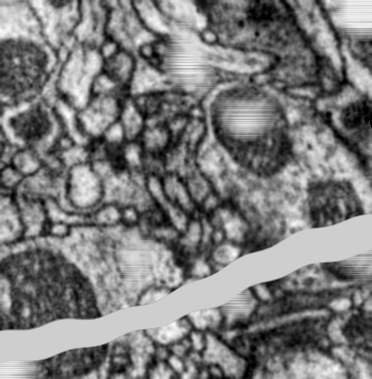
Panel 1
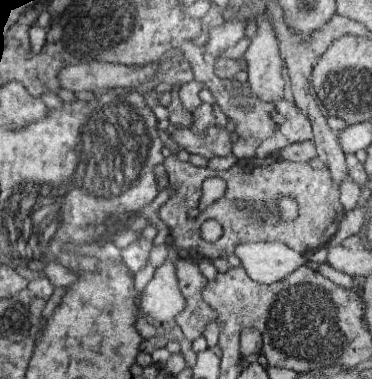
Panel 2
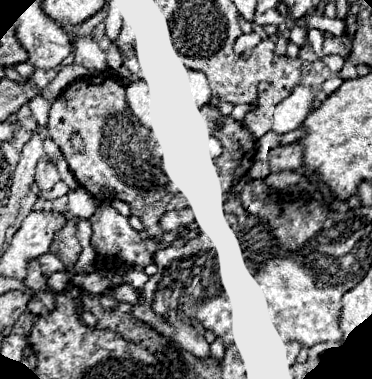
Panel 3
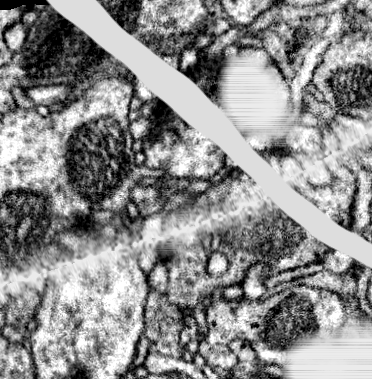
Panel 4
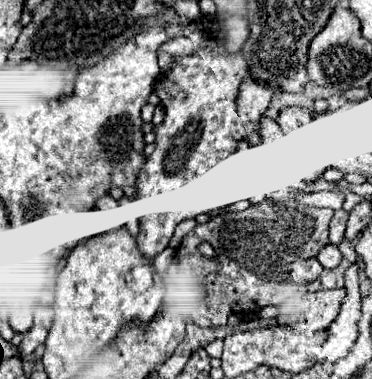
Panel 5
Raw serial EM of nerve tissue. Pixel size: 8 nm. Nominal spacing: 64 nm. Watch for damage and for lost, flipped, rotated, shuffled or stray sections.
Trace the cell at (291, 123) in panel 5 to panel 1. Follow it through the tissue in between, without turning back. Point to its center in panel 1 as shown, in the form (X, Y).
(76, 76)

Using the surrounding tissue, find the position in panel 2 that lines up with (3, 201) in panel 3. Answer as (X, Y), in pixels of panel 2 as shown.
(312, 90)

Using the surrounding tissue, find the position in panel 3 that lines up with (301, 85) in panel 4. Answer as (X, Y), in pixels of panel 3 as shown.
(14, 208)

